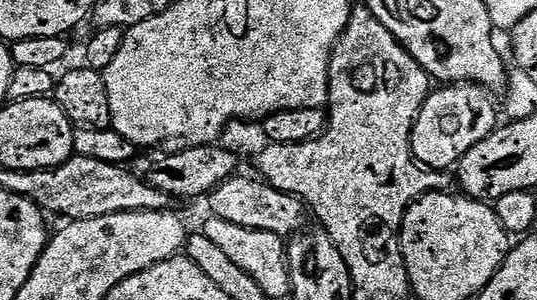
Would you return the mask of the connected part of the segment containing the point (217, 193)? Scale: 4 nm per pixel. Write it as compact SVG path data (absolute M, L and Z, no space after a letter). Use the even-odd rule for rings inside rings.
M234 174L214 188L207 197L209 212L235 226L254 228L256 231L273 232L278 238L289 238L306 227L307 209L300 198L290 192L280 192L260 178Z

